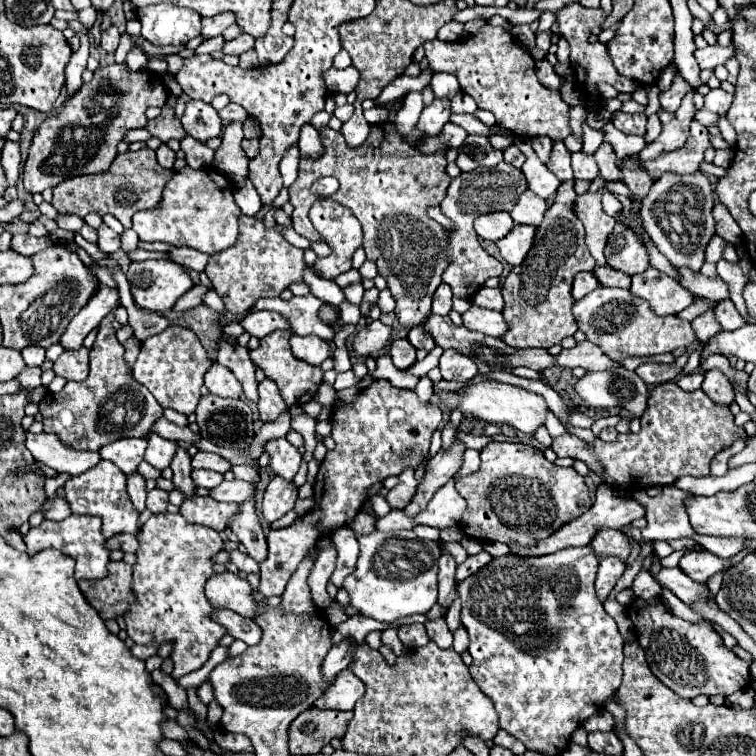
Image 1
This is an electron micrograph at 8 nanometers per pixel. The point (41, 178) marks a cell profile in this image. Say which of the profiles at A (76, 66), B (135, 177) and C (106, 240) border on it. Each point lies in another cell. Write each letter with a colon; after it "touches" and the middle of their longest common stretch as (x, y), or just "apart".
A: touches (74, 91)
B: touches (87, 174)
C: apart

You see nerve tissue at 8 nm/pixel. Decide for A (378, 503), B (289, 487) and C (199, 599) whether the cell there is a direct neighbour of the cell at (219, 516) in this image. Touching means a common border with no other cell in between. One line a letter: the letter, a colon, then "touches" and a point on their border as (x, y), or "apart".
A: apart
B: apart
C: touches (198, 523)

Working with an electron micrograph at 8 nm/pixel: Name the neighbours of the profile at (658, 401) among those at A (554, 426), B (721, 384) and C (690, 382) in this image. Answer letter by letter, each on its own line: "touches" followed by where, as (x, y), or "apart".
A: touches (560, 435)
B: touches (712, 399)
C: touches (686, 389)

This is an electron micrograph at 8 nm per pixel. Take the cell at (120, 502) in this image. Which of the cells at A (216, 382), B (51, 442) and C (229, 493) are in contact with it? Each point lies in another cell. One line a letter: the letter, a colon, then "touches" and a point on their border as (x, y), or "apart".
A: apart
B: touches (88, 469)
C: apart

